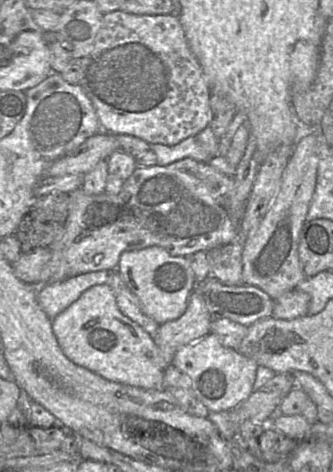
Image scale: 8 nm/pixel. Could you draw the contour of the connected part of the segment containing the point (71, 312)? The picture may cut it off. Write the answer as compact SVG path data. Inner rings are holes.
M107 284L92 286L52 320L53 333L72 362L103 378L144 389L163 390L166 370L154 337L118 308Z

